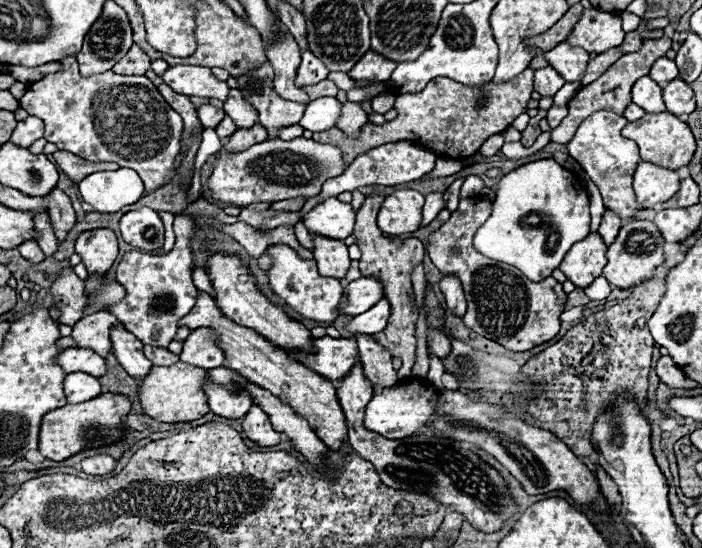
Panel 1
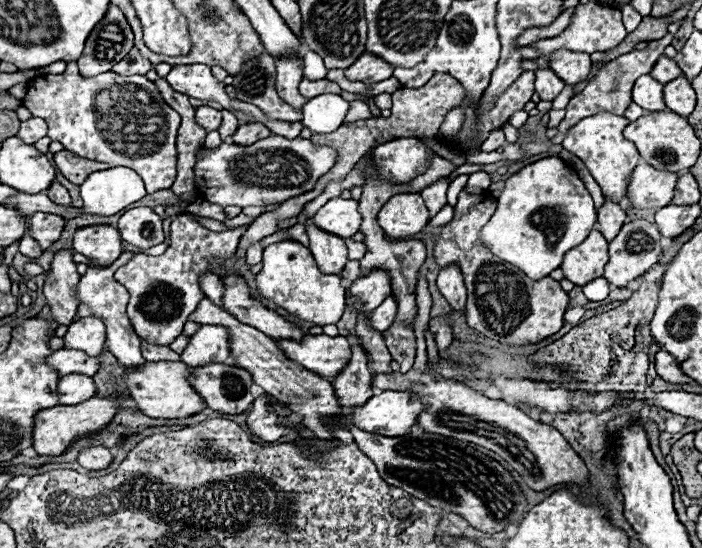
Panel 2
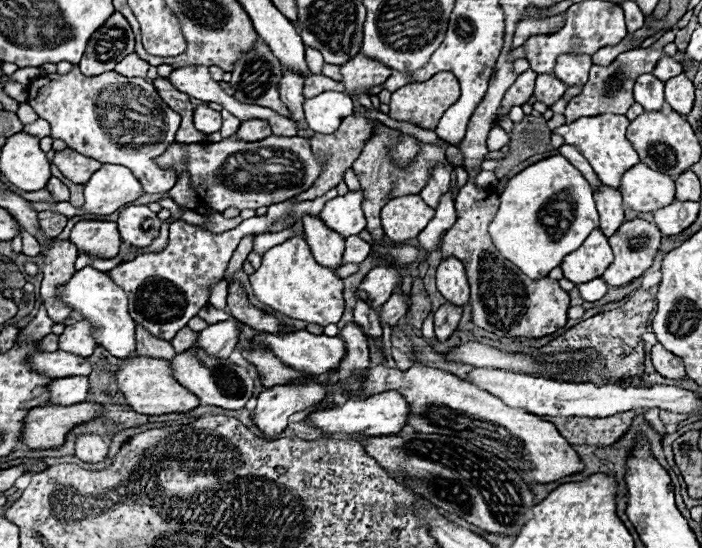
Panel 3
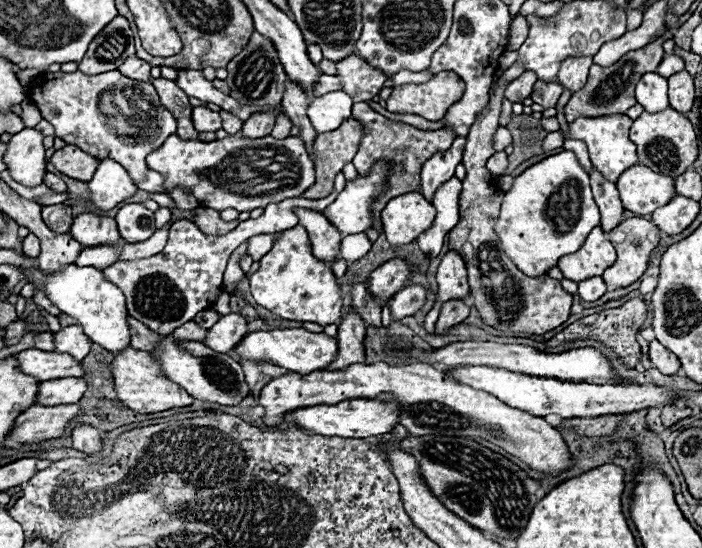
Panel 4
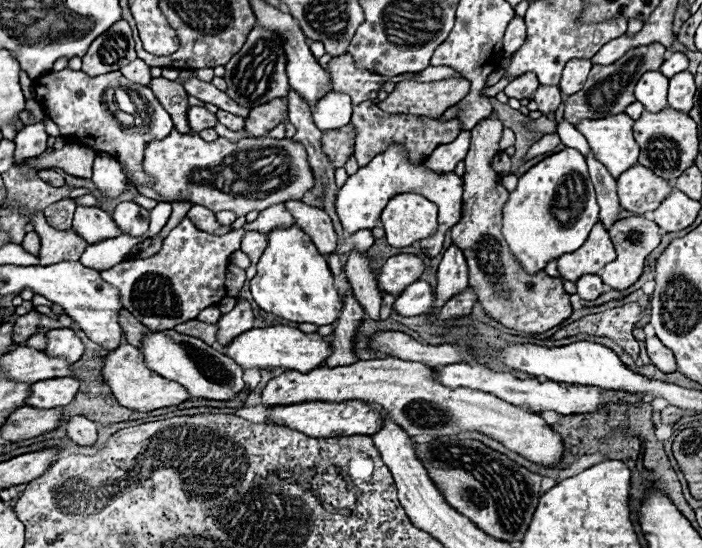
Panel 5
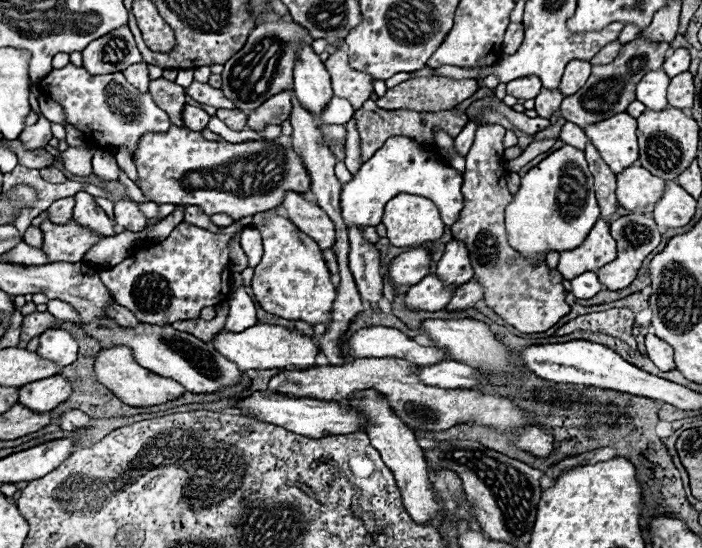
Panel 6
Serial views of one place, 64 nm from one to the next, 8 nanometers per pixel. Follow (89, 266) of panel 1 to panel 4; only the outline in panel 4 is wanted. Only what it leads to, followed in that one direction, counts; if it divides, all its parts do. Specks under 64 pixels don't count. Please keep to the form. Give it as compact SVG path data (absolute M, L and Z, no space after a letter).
M96 212L80 214L74 220L74 224L70 228L70 234L84 248L116 246L118 240L120 240L120 232L116 228L116 220L108 218L108 216L100 216Z

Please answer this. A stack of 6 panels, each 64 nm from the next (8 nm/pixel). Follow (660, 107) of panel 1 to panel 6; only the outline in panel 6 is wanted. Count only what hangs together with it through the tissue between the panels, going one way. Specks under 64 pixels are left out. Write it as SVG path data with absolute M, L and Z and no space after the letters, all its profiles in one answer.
M664 70L648 72L636 86L636 100L640 100L650 110L664 110L668 106L666 102L666 88L670 84L670 78L664 74Z

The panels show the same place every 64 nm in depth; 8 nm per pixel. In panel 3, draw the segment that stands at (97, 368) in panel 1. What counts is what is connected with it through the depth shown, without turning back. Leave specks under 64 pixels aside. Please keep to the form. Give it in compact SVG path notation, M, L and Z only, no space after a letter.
M56 350L56 352L38 352L30 356L30 366L40 374L48 374L50 378L66 378L66 376L90 376L92 366L88 358L80 358L78 354Z

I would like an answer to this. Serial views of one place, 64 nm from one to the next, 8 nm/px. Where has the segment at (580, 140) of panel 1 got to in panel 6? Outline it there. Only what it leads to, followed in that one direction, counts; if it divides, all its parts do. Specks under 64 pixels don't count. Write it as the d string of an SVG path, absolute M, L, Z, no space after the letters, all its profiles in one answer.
M620 112L612 118L586 126L584 132L614 174L620 174L638 160L636 120L630 114Z

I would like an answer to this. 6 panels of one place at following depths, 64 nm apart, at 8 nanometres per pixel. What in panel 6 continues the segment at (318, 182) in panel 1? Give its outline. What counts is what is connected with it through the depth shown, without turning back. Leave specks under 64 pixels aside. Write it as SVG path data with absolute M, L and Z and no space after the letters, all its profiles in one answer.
M170 126L170 130L164 134L144 134L138 144L134 164L138 168L138 186L152 202L200 206L206 214L222 212L230 214L234 220L280 206L286 192L304 194L310 190L310 176L302 158L294 152L294 148L280 146L274 140L246 140L240 144L230 144L226 140L210 142L202 138L200 132Z

